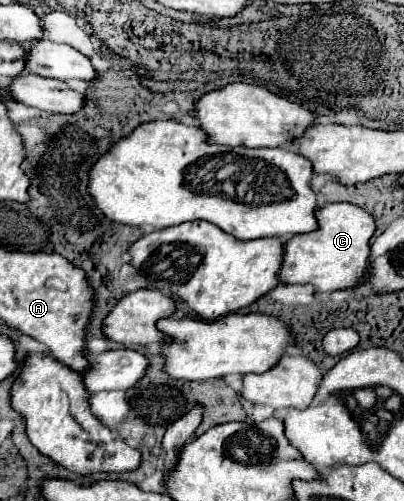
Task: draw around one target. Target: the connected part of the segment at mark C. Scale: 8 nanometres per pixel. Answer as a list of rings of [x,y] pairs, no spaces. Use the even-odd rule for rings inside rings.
[[[331,203],[317,209],[319,229],[295,235],[285,243],[285,261],[281,267],[283,283],[309,283],[319,293],[337,289],[355,289],[367,281],[369,271],[369,239],[375,233],[373,217],[351,203]]]

